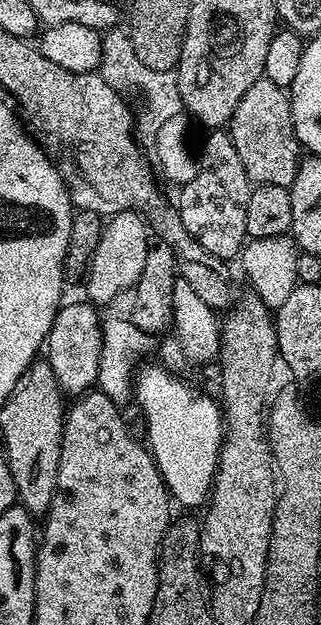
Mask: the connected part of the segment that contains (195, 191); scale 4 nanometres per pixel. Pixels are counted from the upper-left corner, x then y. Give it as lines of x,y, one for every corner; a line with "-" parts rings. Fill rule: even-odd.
211,131
206,134
207,142
197,153
199,170
189,183
178,190
177,208
181,215
181,223
185,223
185,231
205,247
215,257
230,262
231,257
238,258
248,240
245,227
245,207
249,207
249,195
252,191
251,180
245,175
245,167
241,167
241,159
237,156
237,147
233,147
230,132

